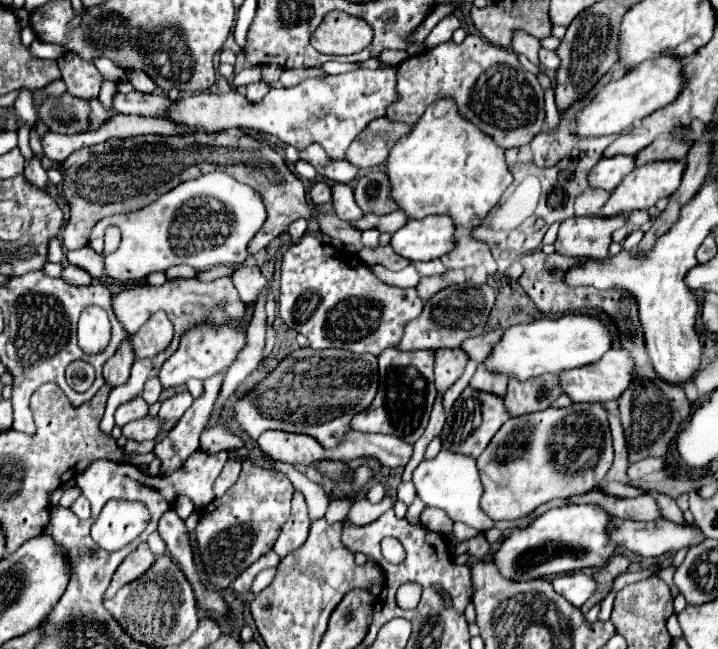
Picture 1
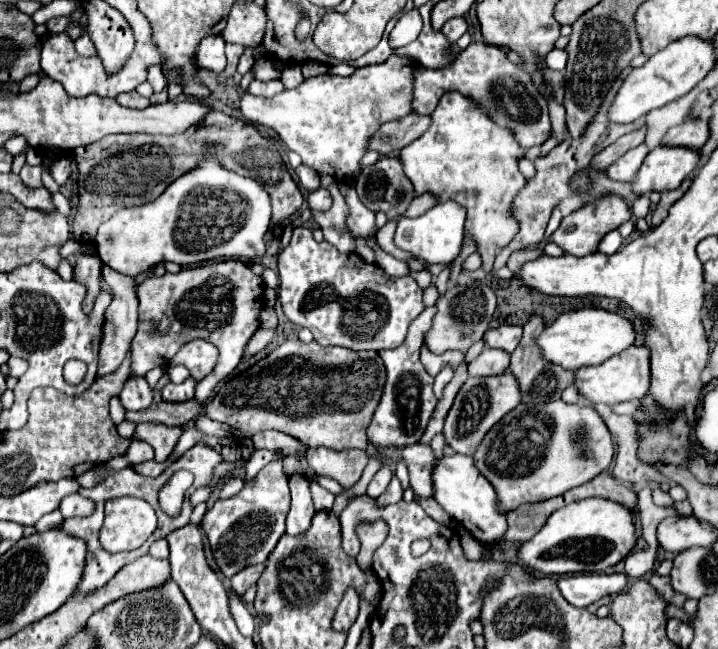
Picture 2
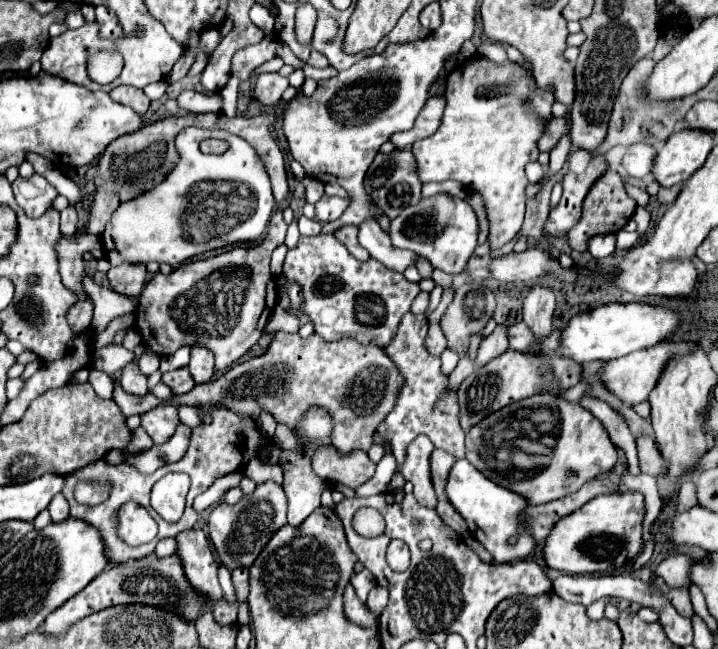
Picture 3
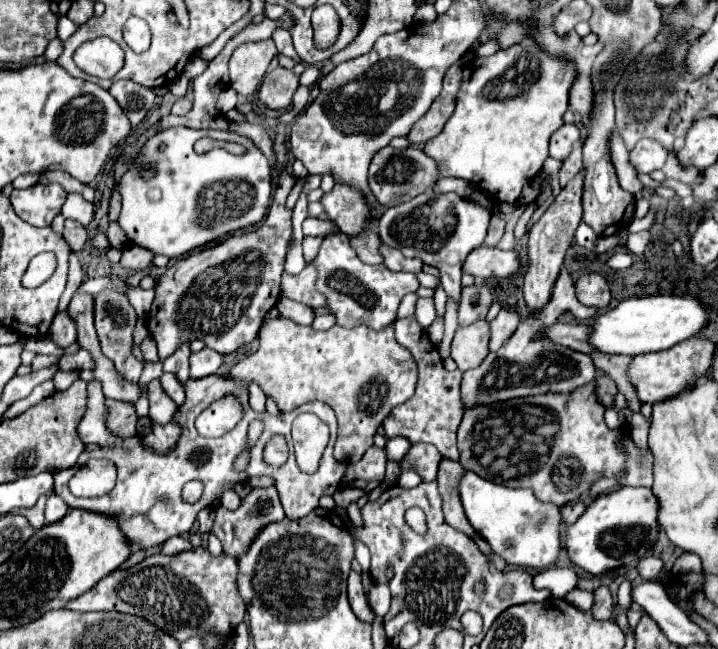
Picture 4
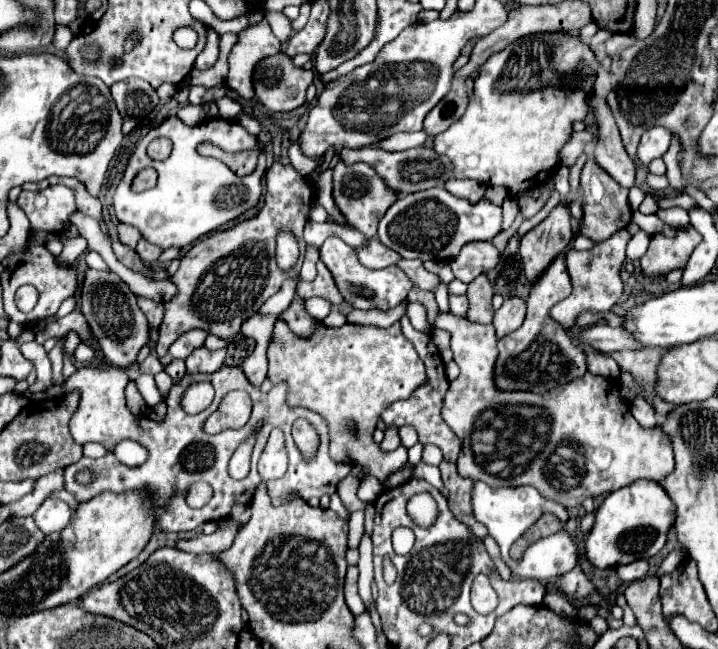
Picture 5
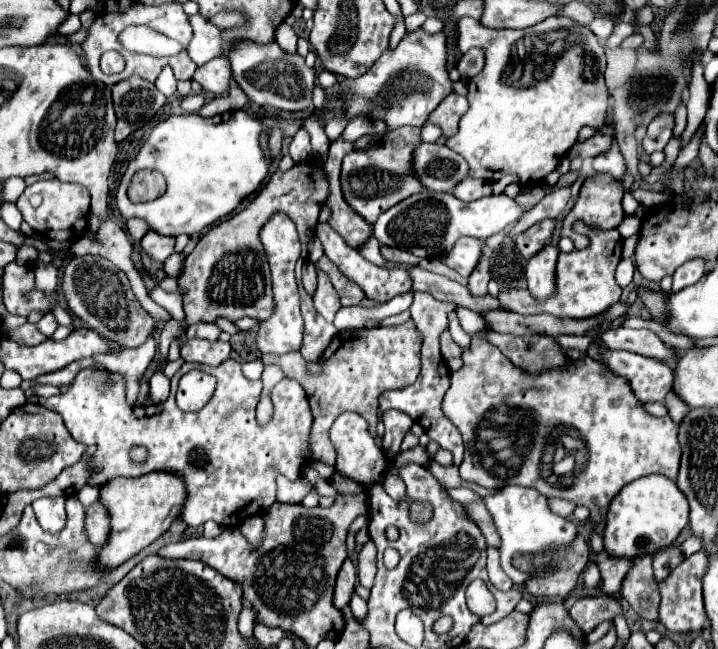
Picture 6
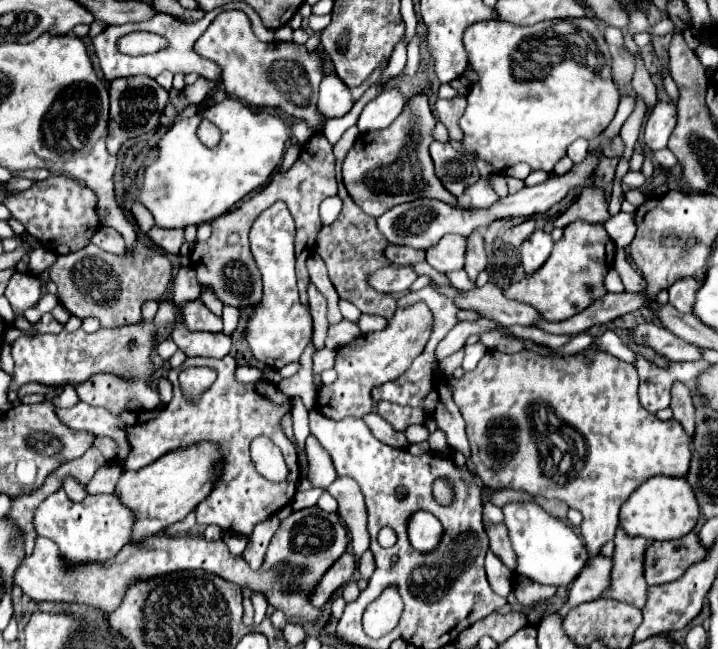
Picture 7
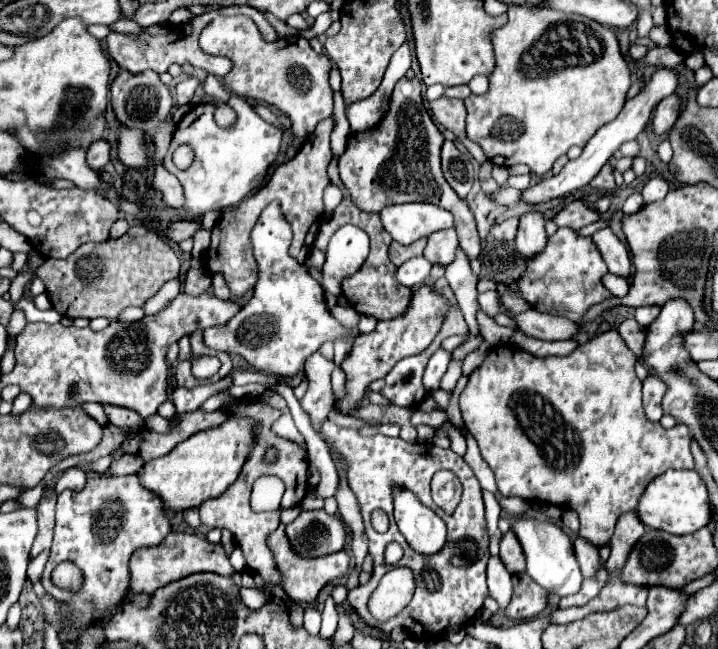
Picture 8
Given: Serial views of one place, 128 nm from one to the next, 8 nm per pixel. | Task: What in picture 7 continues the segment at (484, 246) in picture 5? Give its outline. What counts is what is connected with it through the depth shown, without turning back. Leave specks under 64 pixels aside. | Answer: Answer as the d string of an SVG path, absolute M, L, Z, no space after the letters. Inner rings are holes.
M448 234L440 240L440 244L432 246L426 252L426 260L438 272L462 270L464 268L464 252L466 252L466 236Z

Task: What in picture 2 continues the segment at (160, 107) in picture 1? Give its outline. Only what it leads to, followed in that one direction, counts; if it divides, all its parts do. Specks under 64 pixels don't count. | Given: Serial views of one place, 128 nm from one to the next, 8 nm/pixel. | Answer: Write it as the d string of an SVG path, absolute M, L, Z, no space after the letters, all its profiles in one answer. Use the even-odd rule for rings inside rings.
M126 92L126 94L120 94L118 96L118 102L126 108L148 108L150 106L150 100L140 96L138 92Z

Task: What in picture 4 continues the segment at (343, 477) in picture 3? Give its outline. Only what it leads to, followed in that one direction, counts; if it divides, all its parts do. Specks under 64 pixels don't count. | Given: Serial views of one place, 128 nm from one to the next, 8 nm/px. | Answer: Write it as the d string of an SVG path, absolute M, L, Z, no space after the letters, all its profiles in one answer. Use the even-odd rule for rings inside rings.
M366 450L366 454L356 464L348 464L342 484L350 488L366 488L366 492L372 492L384 480L384 472L386 450Z

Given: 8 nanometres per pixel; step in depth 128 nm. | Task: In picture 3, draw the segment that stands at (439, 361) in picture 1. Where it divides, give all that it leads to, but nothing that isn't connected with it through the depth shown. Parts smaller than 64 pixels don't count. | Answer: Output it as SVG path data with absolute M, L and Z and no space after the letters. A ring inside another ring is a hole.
M446 288L438 308L430 314L430 330L428 330L428 336L424 340L424 346L432 356L440 356L446 350L446 340L444 340L444 334L440 330L440 316L446 312L448 304L452 302L452 296L454 296L454 288Z

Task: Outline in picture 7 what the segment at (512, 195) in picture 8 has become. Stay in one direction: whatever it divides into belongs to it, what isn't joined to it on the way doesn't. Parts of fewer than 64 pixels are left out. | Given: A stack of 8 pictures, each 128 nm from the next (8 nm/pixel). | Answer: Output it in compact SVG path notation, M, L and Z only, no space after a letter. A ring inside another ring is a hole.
M482 176L478 178L478 182L466 188L466 194L470 198L470 206L474 208L486 208L488 204L494 204L498 200L498 194L490 188L488 178L482 178Z

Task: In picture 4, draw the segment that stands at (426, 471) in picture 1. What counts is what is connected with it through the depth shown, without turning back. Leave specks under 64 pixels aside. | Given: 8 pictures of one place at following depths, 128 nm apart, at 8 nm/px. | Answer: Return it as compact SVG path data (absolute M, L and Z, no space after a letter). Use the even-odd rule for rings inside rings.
M470 470L462 474L458 490L468 522L482 538L486 538L492 550L498 556L502 556L508 566L536 570L550 566L558 558L562 550L558 506L540 504L540 500L536 500L532 490L504 488L490 480L480 478L476 472ZM508 540L512 542L510 548L506 548Z

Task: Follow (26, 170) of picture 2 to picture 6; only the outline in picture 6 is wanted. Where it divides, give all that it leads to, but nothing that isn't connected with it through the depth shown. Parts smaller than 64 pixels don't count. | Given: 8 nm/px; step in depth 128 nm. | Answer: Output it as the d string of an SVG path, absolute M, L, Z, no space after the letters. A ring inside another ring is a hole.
M44 180L28 186L22 196L18 198L18 210L22 212L24 220L42 236L60 242L76 242L84 236L88 226L88 212L90 212L90 196L86 188L76 184L60 182L60 180Z

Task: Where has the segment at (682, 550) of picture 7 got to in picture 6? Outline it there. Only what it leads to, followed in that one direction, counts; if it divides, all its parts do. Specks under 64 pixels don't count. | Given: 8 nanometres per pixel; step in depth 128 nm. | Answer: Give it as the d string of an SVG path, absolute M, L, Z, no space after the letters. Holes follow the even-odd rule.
M676 544L672 548L664 548L664 550L656 552L656 556L654 556L656 582L664 580L672 572L672 568L676 568L676 564L680 564L682 560L684 560L684 554L680 552L680 548Z

